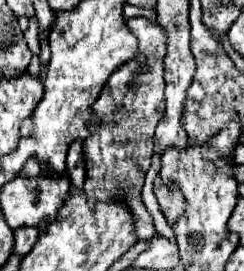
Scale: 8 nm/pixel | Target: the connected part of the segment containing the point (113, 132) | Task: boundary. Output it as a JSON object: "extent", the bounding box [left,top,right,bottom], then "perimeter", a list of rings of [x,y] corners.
{"extent":[83,18,167,242],"perimeter":[[[131,18],[129,30],[139,38],[139,50],[147,56],[149,72],[139,74],[133,86],[127,86],[131,76],[137,72],[137,62],[127,62],[127,66],[121,66],[113,72],[99,100],[95,102],[95,112],[101,118],[101,124],[89,126],[94,135],[89,136],[83,146],[87,158],[87,178],[83,190],[87,194],[89,206],[95,206],[97,200],[113,202],[113,198],[129,206],[137,230],[137,242],[143,242],[157,232],[153,226],[153,218],[143,204],[141,193],[145,172],[149,170],[153,156],[153,132],[165,114],[163,58],[167,34],[157,22],[149,22],[147,18]]]}

